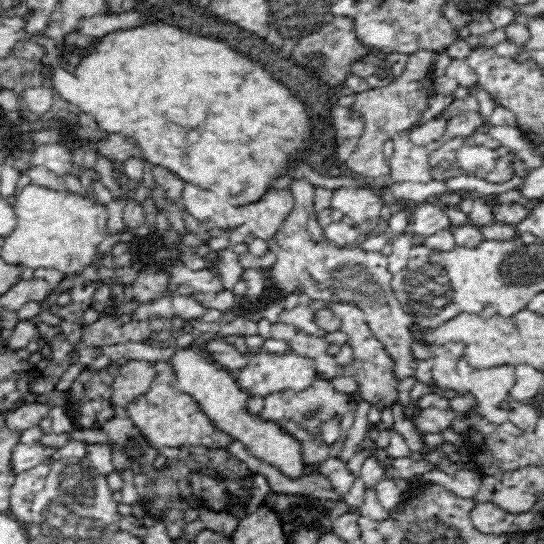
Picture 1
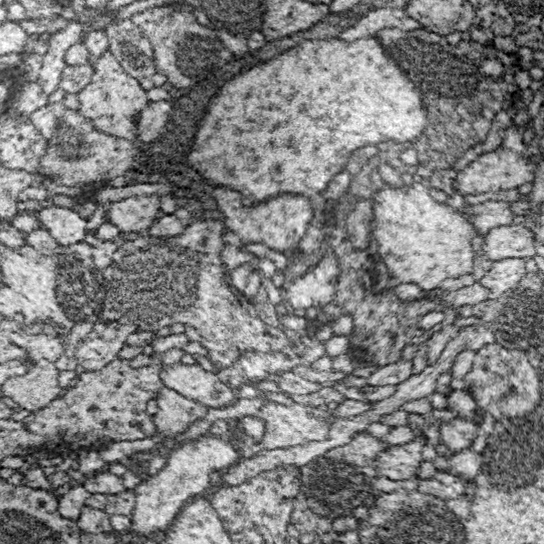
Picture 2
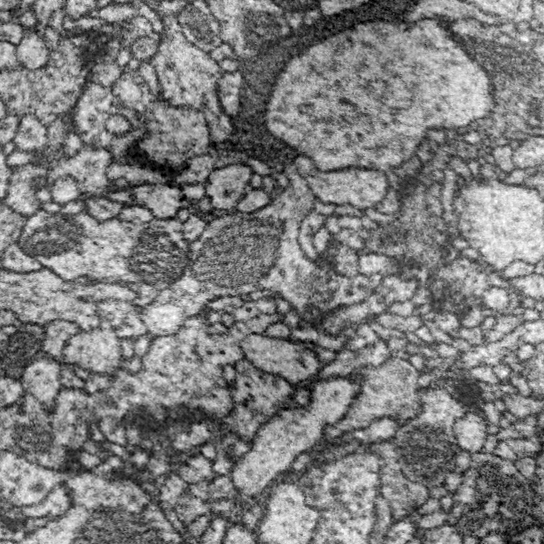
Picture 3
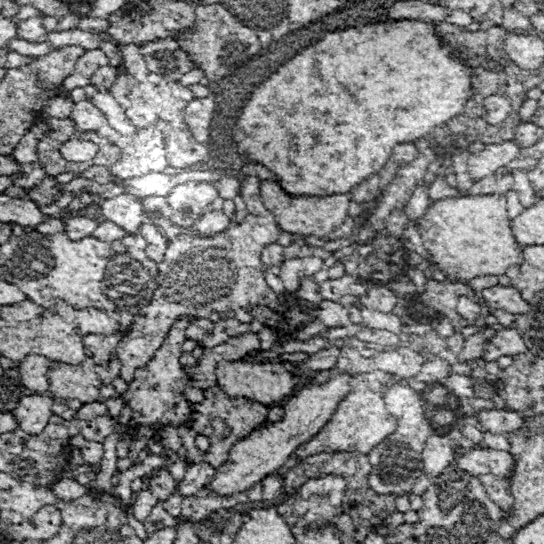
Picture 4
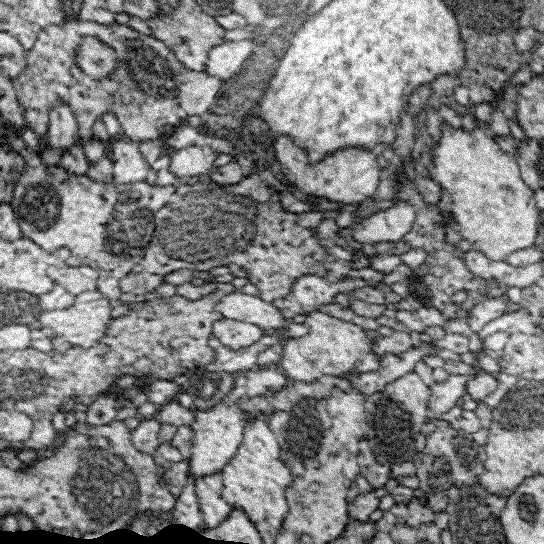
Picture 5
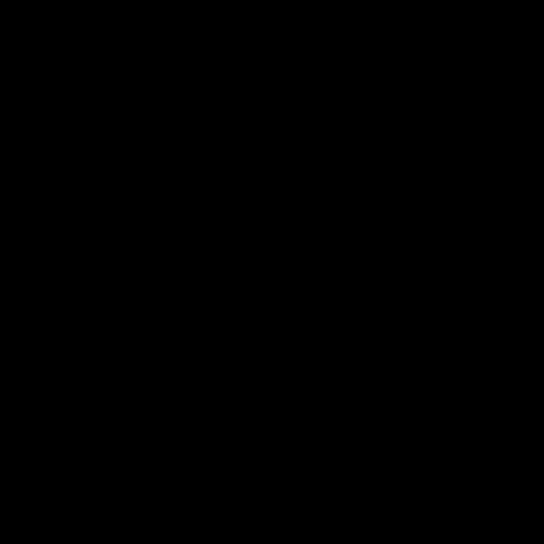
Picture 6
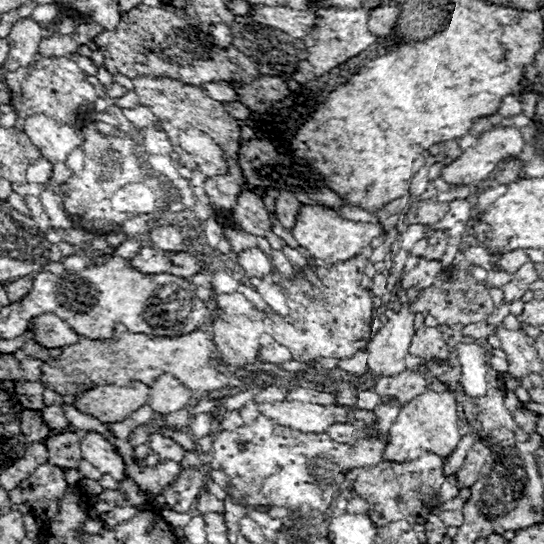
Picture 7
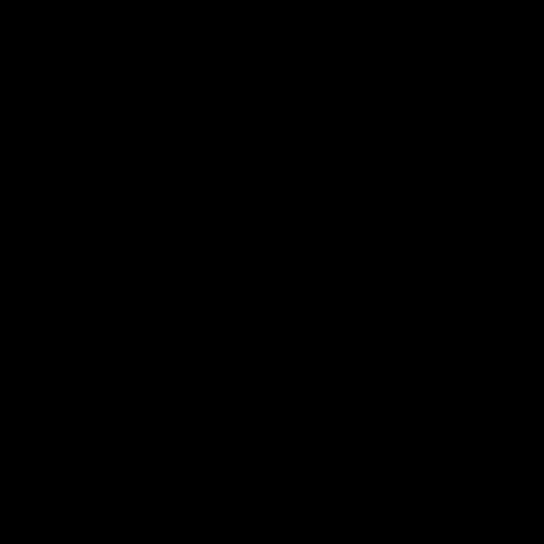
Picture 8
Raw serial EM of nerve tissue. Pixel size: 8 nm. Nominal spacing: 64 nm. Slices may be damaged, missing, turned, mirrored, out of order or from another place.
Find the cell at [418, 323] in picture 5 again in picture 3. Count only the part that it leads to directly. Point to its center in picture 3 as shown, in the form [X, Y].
[475, 336]

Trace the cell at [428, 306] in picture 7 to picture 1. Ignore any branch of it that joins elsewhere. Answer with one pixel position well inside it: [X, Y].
[106, 331]

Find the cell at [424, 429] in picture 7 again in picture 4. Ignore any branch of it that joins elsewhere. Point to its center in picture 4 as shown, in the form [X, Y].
[361, 421]

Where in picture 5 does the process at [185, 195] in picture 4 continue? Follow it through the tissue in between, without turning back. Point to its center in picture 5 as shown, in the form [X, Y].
[191, 162]

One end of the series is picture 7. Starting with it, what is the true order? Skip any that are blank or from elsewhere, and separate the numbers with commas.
7, 1, 4, 3, 2, 5

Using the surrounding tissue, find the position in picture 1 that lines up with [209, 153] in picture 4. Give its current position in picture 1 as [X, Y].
[345, 162]

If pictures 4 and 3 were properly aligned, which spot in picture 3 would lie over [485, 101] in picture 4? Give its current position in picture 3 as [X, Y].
[520, 100]

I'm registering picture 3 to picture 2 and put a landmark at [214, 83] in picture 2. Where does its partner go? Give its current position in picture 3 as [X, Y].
[274, 57]

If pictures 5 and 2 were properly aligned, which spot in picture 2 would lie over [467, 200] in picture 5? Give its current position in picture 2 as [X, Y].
[394, 239]

